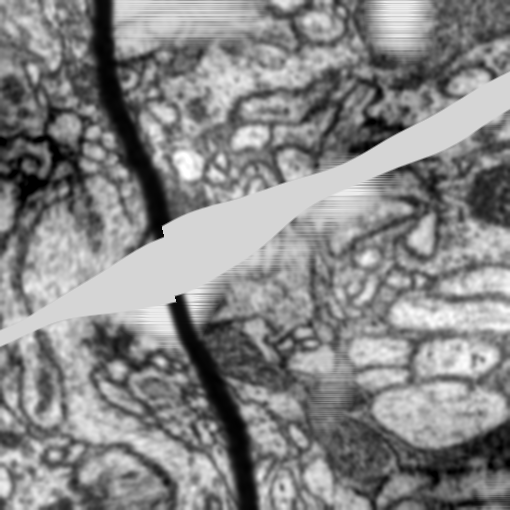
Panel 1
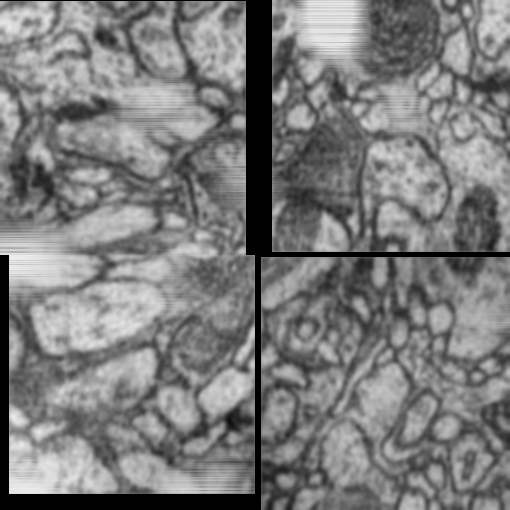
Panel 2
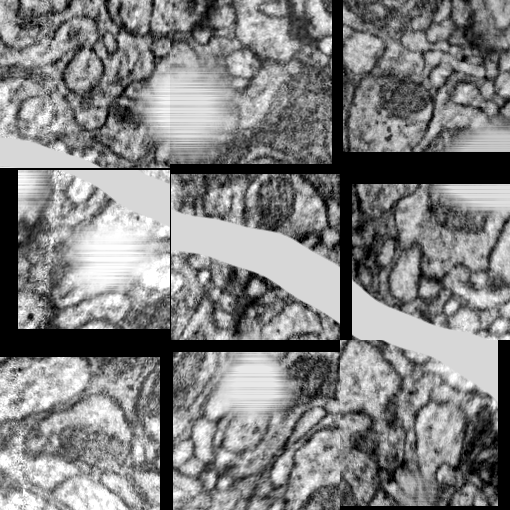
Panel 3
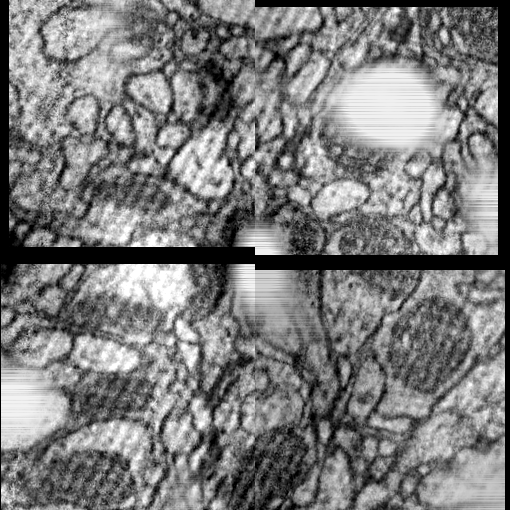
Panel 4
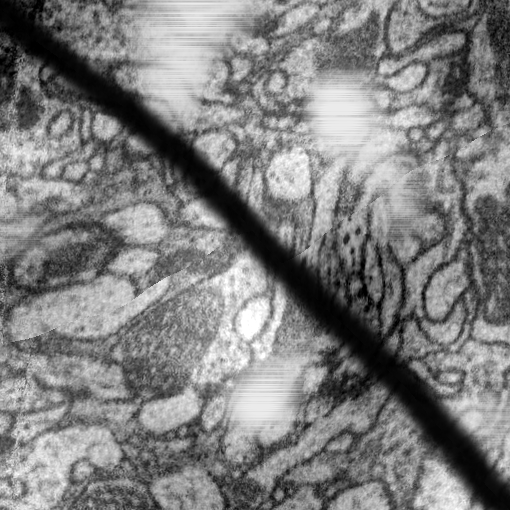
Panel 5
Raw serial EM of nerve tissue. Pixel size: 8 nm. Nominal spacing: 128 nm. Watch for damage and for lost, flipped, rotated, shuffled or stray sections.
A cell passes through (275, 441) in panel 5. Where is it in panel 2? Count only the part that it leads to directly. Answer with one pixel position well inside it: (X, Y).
(287, 478)

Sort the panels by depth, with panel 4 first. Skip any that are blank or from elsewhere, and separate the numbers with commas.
4, 3, 2, 1, 5

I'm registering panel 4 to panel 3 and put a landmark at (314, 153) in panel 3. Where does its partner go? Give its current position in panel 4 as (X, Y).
(301, 300)

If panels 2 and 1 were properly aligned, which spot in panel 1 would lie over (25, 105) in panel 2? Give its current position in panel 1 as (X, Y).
(459, 184)

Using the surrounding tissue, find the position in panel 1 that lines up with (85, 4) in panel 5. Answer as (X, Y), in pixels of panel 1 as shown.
(314, 43)

